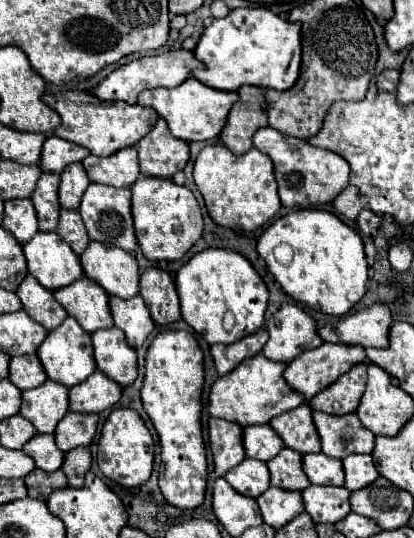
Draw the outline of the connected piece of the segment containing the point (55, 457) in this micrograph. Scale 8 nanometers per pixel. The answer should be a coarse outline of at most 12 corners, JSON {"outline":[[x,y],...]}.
{"outline":[[37,433],[23,453],[47,473],[61,469],[53,435]]}

